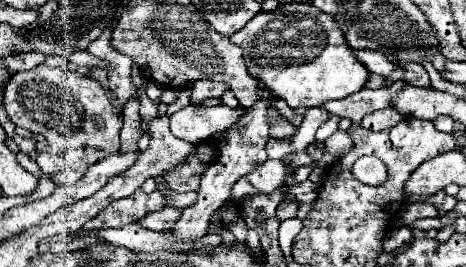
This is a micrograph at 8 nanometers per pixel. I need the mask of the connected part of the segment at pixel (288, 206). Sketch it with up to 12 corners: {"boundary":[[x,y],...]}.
{"boundary":[[283,201],[277,217],[289,219],[295,217],[299,209],[297,201]]}

